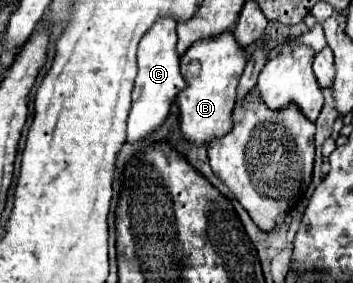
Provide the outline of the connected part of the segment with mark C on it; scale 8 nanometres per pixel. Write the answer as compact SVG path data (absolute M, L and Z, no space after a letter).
M164 16L152 26L152 30L146 32L146 36L140 40L140 46L138 46L138 76L132 92L132 110L128 116L126 142L136 144L148 138L150 134L154 134L156 128L160 128L168 118L174 98L184 88L186 88L186 82L180 74L180 58L176 54L176 22Z

